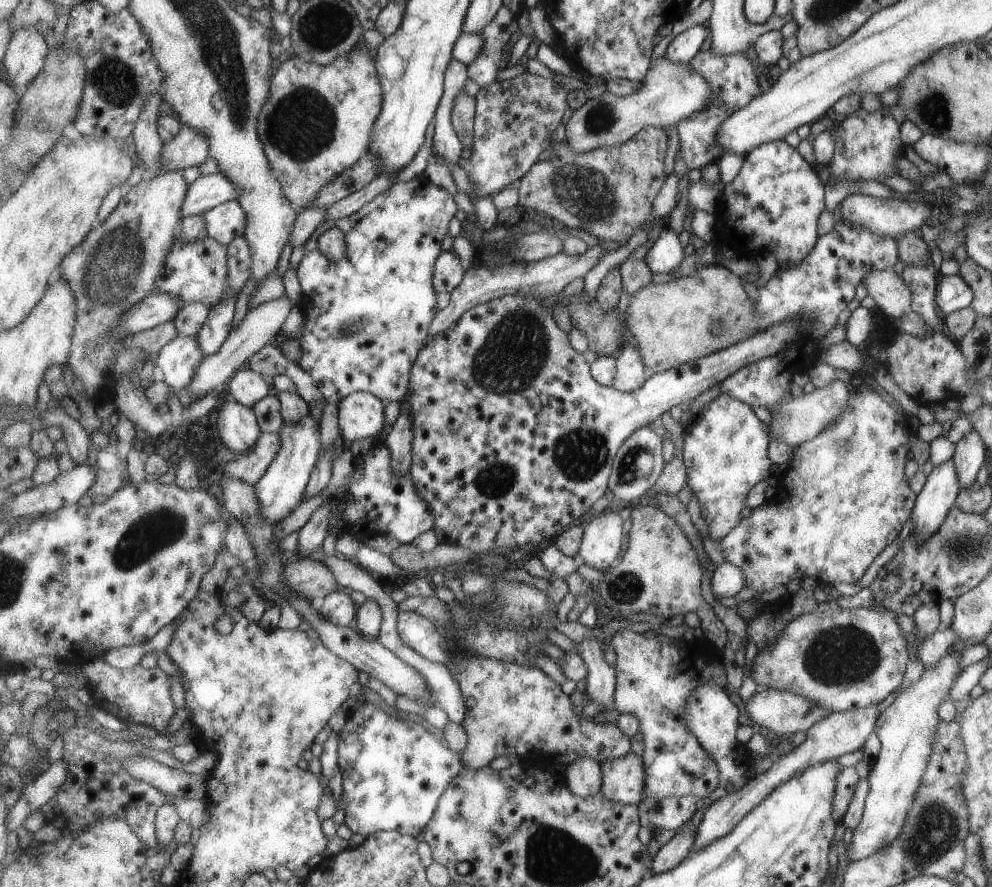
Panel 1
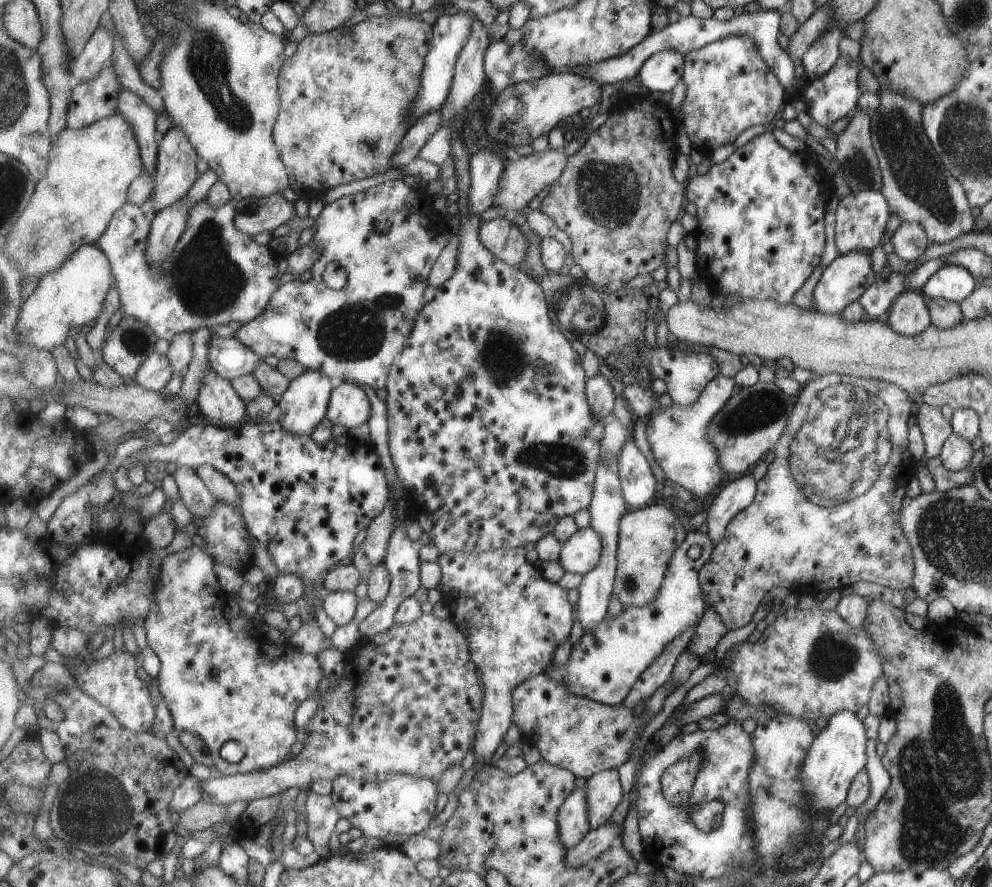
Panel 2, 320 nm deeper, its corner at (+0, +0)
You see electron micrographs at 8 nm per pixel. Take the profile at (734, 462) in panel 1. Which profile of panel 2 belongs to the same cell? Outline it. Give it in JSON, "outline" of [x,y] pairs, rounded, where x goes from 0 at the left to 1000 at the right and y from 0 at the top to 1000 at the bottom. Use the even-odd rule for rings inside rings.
{"outline":[[[726,422],[712,435],[706,451],[701,455],[686,458],[678,454],[649,474],[654,503],[670,539],[698,555],[703,565],[713,561],[727,546],[731,537],[725,521],[724,505],[715,496],[712,487],[721,467],[736,452],[741,442],[741,433],[740,426]]]}

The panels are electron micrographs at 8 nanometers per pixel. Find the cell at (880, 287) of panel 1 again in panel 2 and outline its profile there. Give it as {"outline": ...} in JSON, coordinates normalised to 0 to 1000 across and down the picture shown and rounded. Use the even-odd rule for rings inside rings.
{"outline":[[[914,326],[898,342],[894,365],[905,375],[920,379],[938,365],[932,335],[925,327]]]}

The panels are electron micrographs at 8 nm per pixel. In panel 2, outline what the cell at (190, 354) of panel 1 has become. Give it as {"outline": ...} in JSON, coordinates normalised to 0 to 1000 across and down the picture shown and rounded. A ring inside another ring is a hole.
{"outline":[[[158,395],[140,414],[134,428],[145,439],[159,443],[175,425],[174,409],[169,400],[162,400]]]}

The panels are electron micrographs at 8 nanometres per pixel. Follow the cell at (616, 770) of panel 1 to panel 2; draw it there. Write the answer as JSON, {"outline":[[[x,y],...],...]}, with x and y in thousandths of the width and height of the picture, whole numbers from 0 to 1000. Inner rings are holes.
{"outline":[[[622,867],[599,873],[590,883],[593,893],[593,923],[597,935],[602,935],[614,927],[624,904],[628,902],[628,888]]]}

